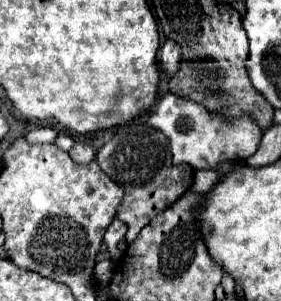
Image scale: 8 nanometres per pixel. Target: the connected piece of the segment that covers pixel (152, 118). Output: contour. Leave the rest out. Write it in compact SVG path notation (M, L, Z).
M172 92L160 96L146 112L146 118L152 128L164 132L170 138L174 164L186 162L196 170L216 170L216 166L226 160L245 161L256 152L262 138L262 130L250 118L240 118L234 124L228 124L220 116L210 114L204 106L180 98Z

